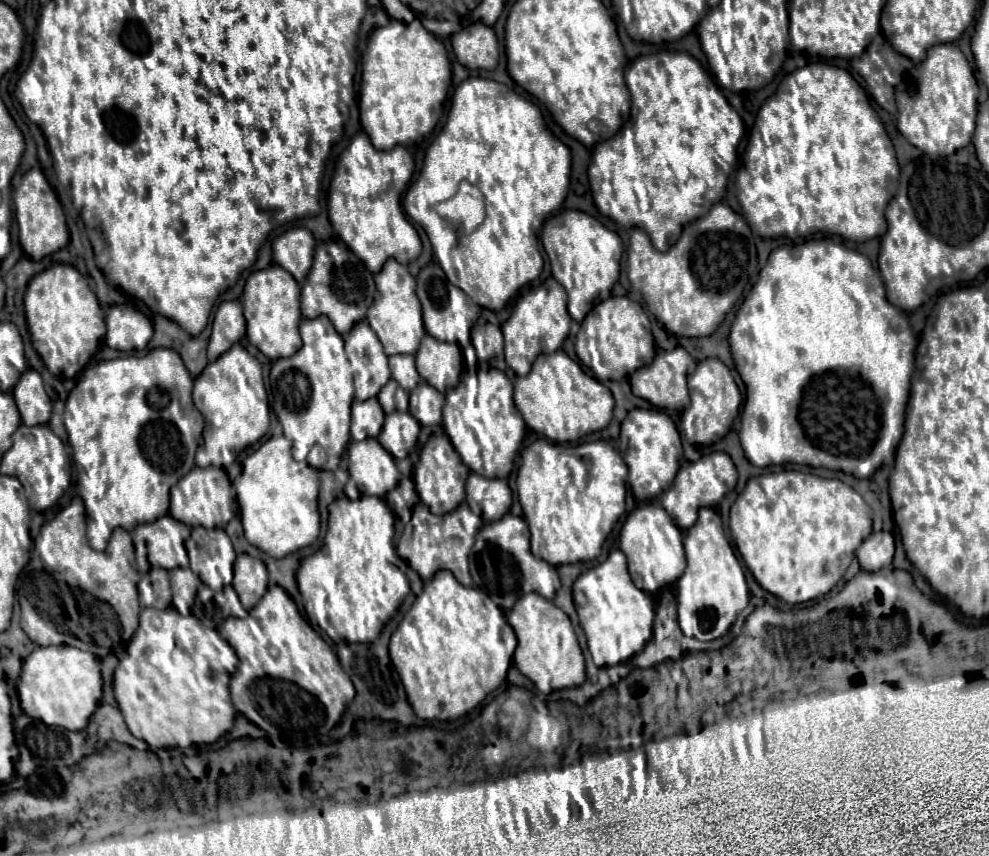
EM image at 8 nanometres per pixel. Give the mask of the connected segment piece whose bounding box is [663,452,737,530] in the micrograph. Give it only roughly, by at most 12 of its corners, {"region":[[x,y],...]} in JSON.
{"region":[[711,452],[677,472],[663,508],[687,530],[701,506],[737,484],[729,454]]}

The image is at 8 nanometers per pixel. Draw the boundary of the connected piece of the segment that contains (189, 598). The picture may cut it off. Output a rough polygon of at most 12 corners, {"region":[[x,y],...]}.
{"region":[[189,568],[169,572],[173,606],[189,616],[201,580]]}

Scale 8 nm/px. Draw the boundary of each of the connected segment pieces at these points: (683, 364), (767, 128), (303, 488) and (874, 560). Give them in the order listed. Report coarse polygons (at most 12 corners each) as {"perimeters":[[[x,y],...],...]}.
{"perimeters":[[[677,346],[631,374],[633,394],[653,406],[689,406],[696,362]],[[817,62],[758,112],[753,234],[885,234],[899,164],[865,90]],[[273,436],[235,482],[245,538],[283,558],[319,536],[319,472]],[[889,532],[865,538],[857,550],[863,570],[891,564],[895,550]]]}

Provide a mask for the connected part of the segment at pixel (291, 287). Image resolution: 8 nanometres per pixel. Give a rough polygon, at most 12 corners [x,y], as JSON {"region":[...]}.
{"region":[[281,266],[247,278],[247,338],[267,358],[303,342],[299,284]]}

